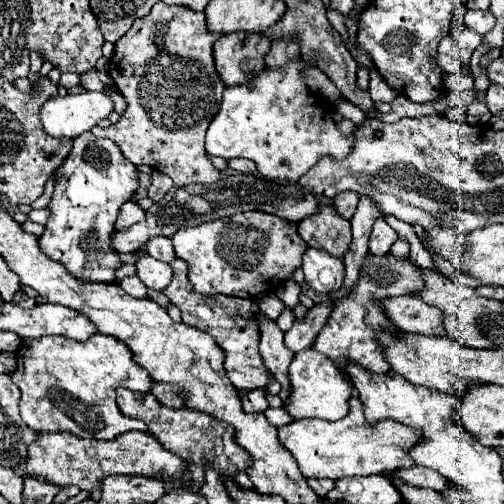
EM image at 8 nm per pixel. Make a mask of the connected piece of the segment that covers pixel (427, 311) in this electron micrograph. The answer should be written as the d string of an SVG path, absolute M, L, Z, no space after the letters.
M392 297L386 301L384 311L388 319L402 331L444 337L446 329L442 325L442 311L424 303L420 297Z

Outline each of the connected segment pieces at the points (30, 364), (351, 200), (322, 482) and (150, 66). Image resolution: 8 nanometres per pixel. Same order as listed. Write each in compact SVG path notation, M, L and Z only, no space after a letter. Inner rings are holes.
M94 335L86 343L70 341L66 337L42 337L42 339L24 339L22 349L18 351L18 369L12 373L12 381L22 391L20 399L20 413L24 423L34 431L46 431L46 433L72 433L78 437L94 437L94 439L114 439L126 431L148 431L148 425L144 421L130 419L120 413L116 405L116 389L126 387L132 391L148 393L150 391L150 375L146 369L138 367L138 363L132 361L130 349L122 341L110 335Z
M338 193L334 197L334 207L342 217L346 217L350 221L350 217L354 217L354 213L358 209L358 201L360 201L360 197L356 193Z
M308 479L308 485L310 485L310 487L324 499L326 493L330 491L330 487L334 487L336 483L330 481L330 479Z
M160 1L146 17L134 21L130 31L116 43L116 51L110 61L110 77L128 101L128 109L116 125L110 125L108 129L92 129L96 137L114 141L124 157L134 165L150 165L152 169L170 175L176 187L190 183L214 183L220 179L220 171L214 169L206 157L204 133L214 119L214 113L218 113L226 85L220 79L212 57L212 45L220 35L208 31L204 19L204 13Z

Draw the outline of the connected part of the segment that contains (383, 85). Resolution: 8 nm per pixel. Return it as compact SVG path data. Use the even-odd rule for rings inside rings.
M369 71L370 83L368 92L372 100L381 100L383 102L392 102L397 92L392 89L377 71Z

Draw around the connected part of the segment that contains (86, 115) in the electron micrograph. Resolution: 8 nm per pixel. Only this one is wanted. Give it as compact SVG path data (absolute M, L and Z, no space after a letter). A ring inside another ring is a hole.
M84 91L80 95L54 97L42 107L44 131L52 137L78 137L90 131L100 119L114 111L114 101L106 93Z

